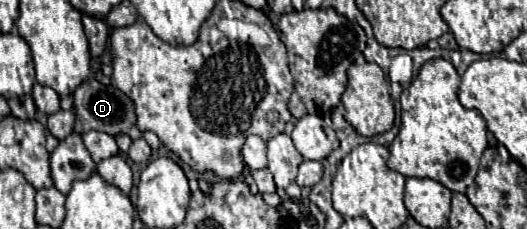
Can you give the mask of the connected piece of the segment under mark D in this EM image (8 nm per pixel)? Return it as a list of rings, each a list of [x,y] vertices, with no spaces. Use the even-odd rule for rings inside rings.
[[[95,78],[85,80],[73,92],[73,110],[75,110],[73,132],[81,134],[81,136],[89,130],[99,130],[99,132],[105,132],[111,136],[119,136],[119,134],[127,134],[131,130],[131,126],[135,126],[135,122],[137,122],[137,114],[135,114],[135,106],[131,102],[131,98],[127,98],[121,90],[117,90],[113,86],[103,86]]]

